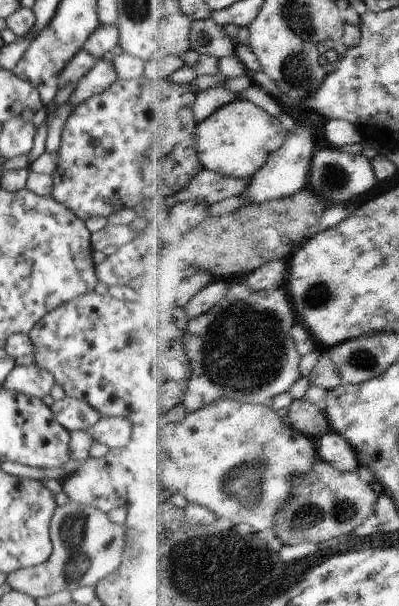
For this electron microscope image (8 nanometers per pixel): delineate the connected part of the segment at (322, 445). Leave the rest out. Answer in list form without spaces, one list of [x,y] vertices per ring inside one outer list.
[[[332,431],[316,440],[318,457],[342,472],[356,472],[361,467],[358,453],[341,433]]]

